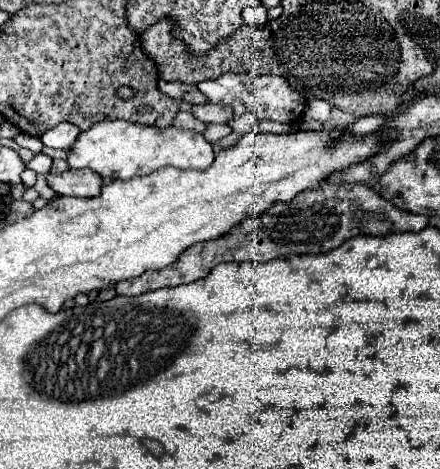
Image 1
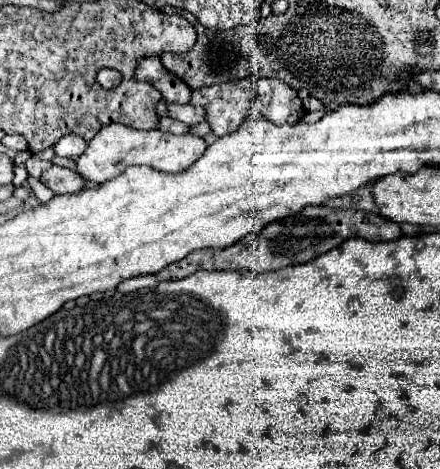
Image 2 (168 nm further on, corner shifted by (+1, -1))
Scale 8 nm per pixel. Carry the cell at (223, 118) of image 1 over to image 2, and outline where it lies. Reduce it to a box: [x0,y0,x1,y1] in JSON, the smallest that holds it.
[167,103,203,125]

